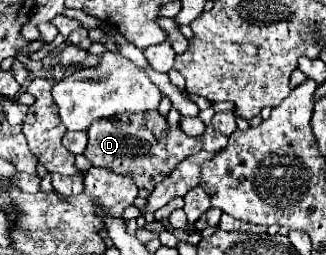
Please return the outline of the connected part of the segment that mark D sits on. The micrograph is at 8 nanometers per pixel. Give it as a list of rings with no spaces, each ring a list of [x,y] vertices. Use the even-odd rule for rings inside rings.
[[[124,112],[124,116],[110,116],[108,120],[98,120],[88,128],[88,146],[84,150],[84,156],[94,166],[110,168],[122,176],[132,176],[138,188],[154,188],[154,184],[162,182],[168,172],[172,172],[184,158],[200,150],[216,152],[224,148],[234,130],[234,112],[214,114],[202,138],[190,138],[178,126],[168,126],[166,118],[158,112]]]

